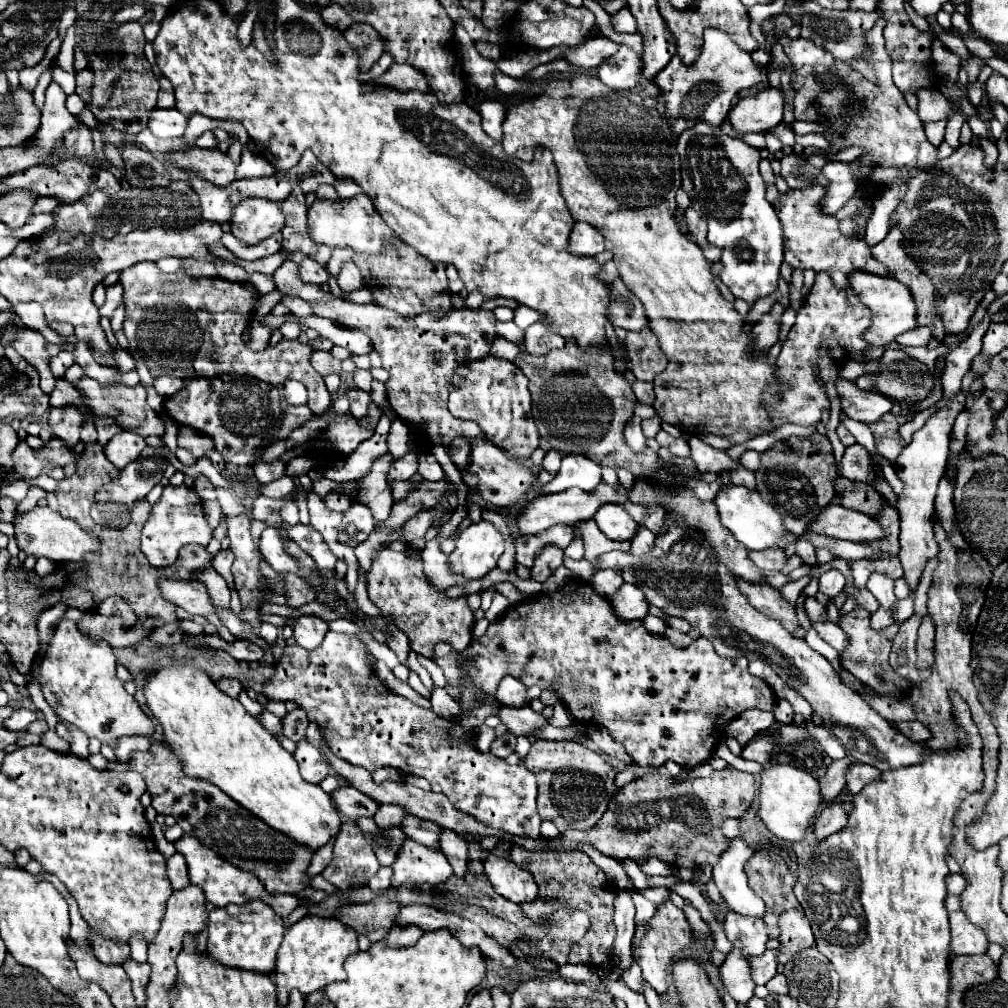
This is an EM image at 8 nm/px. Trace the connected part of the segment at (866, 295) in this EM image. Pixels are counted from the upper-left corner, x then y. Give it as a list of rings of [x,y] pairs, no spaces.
[[[856,273],[852,275],[852,289],[858,293],[858,297],[864,301],[864,305],[868,305],[874,313],[874,321],[872,327],[868,329],[868,333],[864,333],[864,339],[868,339],[874,347],[884,347],[890,345],[892,341],[896,341],[898,335],[912,331],[918,327],[918,311],[916,311],[916,303],[912,297],[912,291],[902,285],[896,279],[886,279],[886,277],[872,277],[870,273]]]

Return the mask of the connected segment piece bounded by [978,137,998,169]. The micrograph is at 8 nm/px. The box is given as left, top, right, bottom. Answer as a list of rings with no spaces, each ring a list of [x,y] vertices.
[[[980,137],[978,139],[978,145],[984,149],[984,153],[986,153],[986,167],[994,167],[994,163],[996,163],[996,159],[998,159],[998,149],[996,149],[996,145],[990,141],[990,139],[986,139],[986,137]]]

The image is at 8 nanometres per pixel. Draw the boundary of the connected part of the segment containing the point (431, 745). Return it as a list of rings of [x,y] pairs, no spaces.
[[[328,631],[322,645],[314,651],[300,649],[300,645],[286,645],[274,675],[264,685],[264,693],[270,699],[296,701],[308,713],[308,719],[320,727],[330,751],[350,765],[364,767],[370,773],[382,767],[394,767],[404,775],[424,777],[430,783],[438,783],[442,793],[462,813],[512,835],[540,837],[542,819],[536,811],[536,777],[532,777],[532,771],[524,769],[524,765],[508,765],[500,757],[478,751],[472,733],[466,731],[456,719],[438,717],[432,709],[418,707],[410,699],[386,689],[374,669],[370,669],[370,659],[372,653],[358,635]]]

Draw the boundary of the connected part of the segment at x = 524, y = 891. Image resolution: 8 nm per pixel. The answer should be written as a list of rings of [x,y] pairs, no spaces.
[[[488,851],[488,857],[484,861],[484,871],[496,893],[500,893],[504,899],[512,903],[524,903],[538,897],[538,887],[534,883],[534,877],[526,869],[518,867],[516,863],[504,857],[494,855],[492,851]]]

